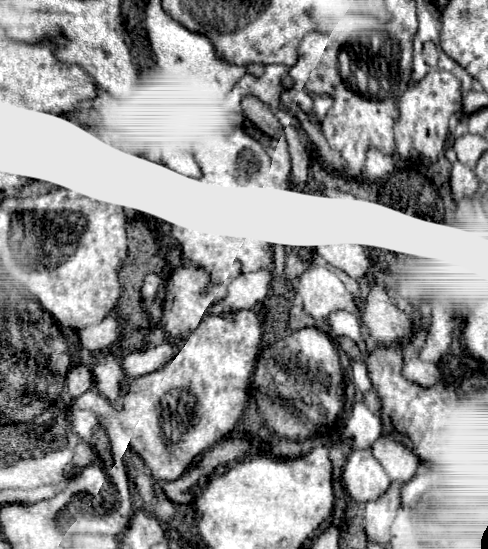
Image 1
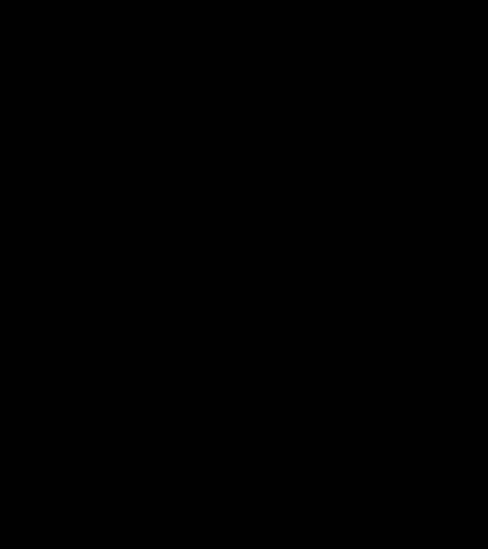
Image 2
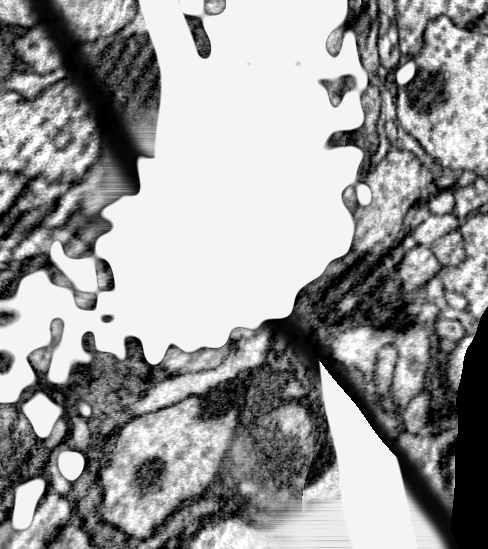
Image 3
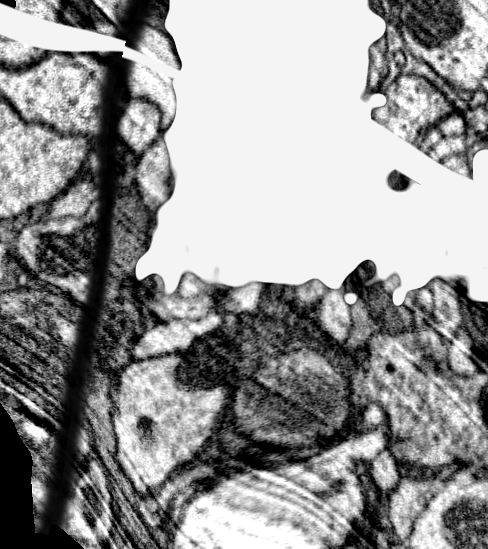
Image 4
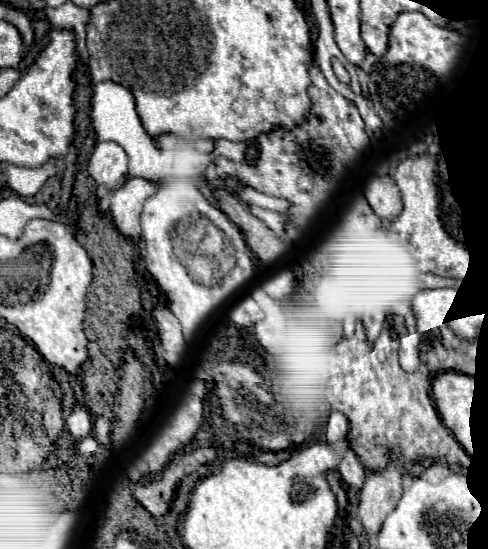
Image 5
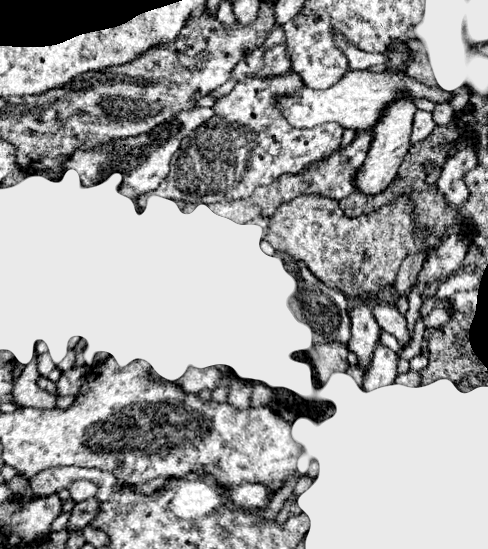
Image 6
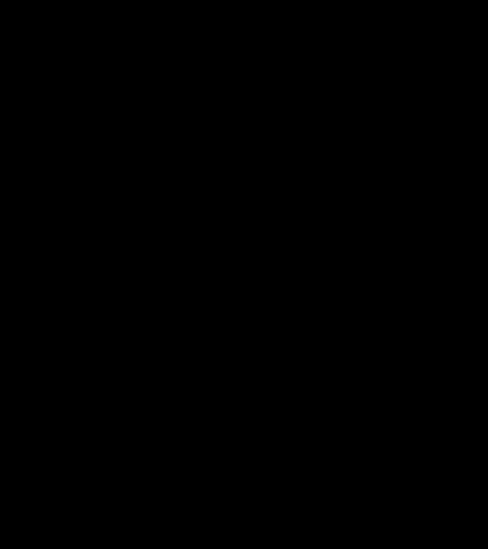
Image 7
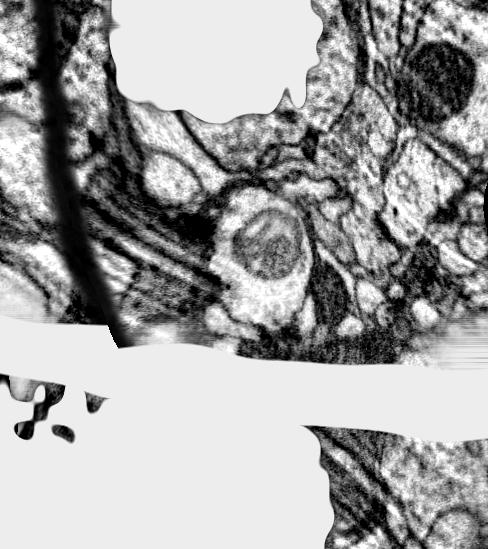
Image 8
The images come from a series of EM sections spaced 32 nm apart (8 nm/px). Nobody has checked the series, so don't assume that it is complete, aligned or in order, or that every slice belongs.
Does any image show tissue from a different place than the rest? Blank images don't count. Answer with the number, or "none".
6

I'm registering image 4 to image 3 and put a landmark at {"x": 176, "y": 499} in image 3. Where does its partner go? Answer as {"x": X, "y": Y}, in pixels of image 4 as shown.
{"x": 168, "y": 468}

